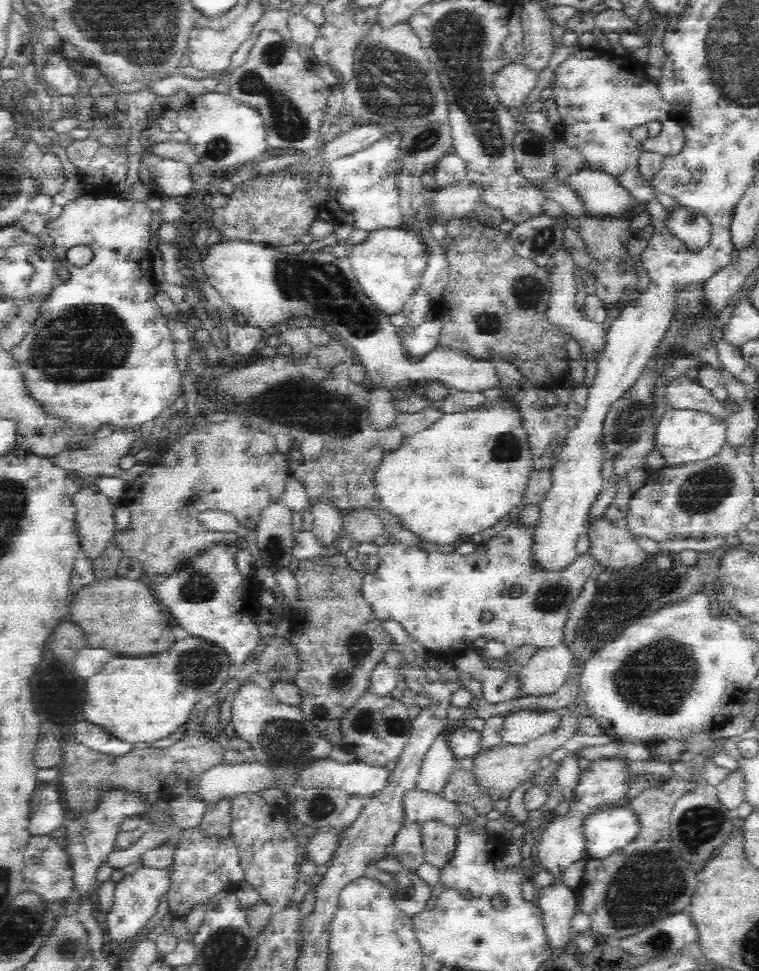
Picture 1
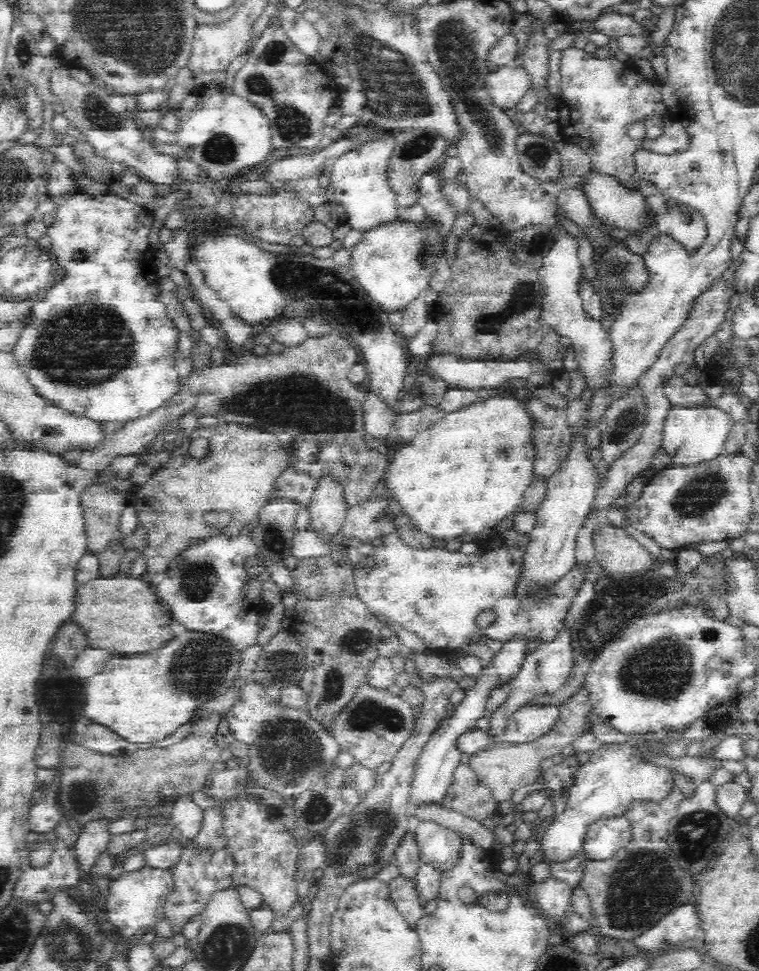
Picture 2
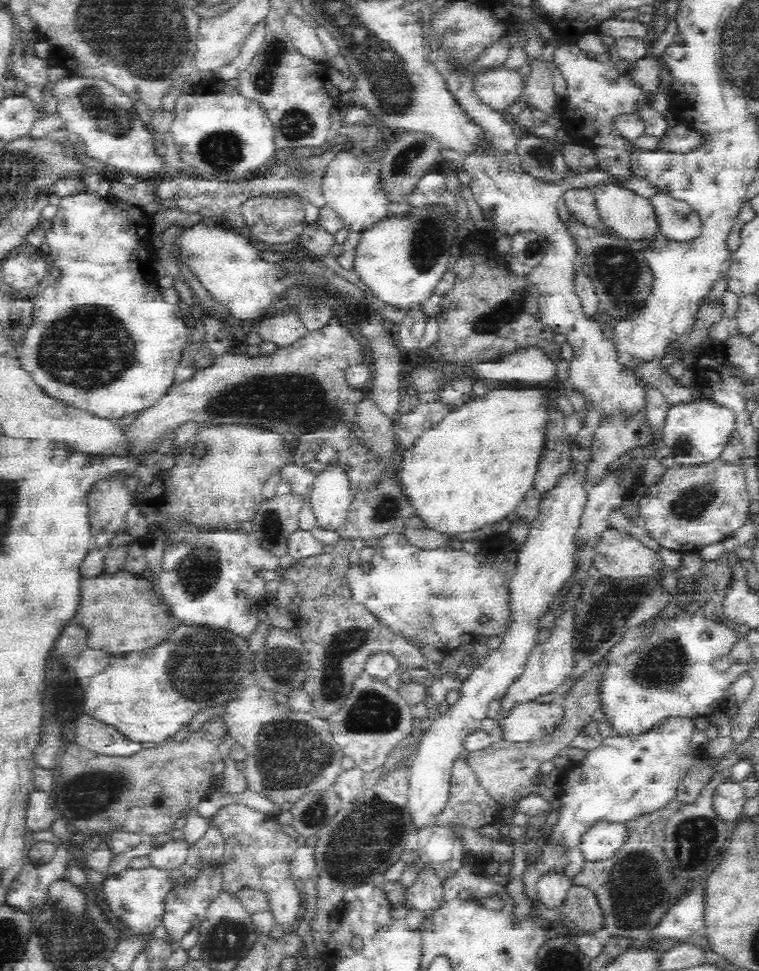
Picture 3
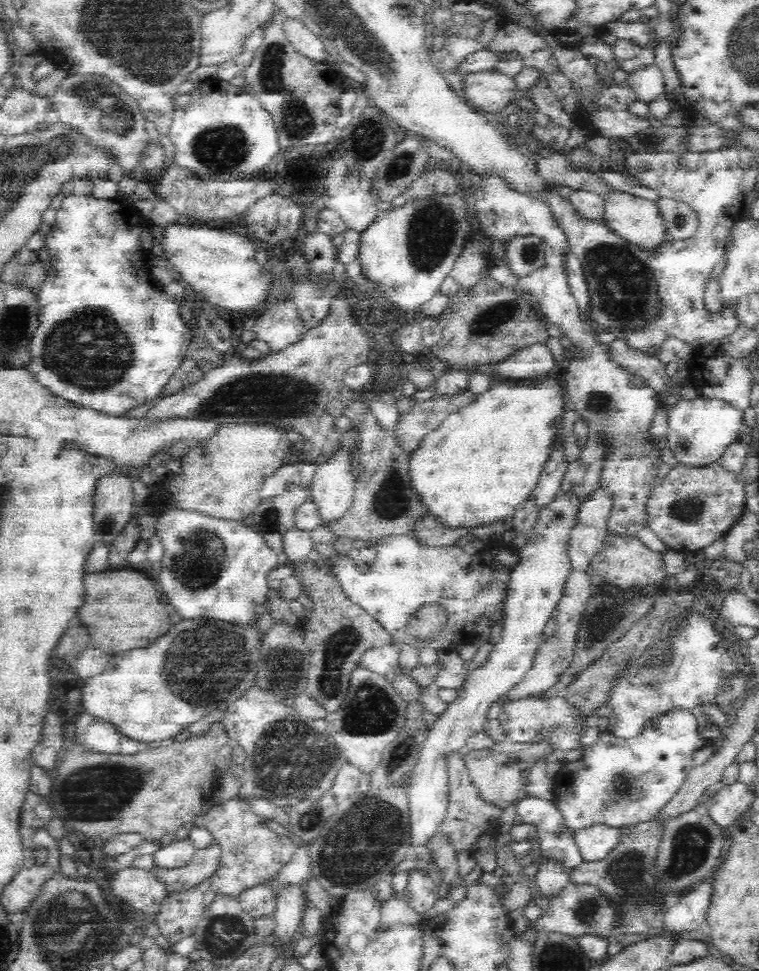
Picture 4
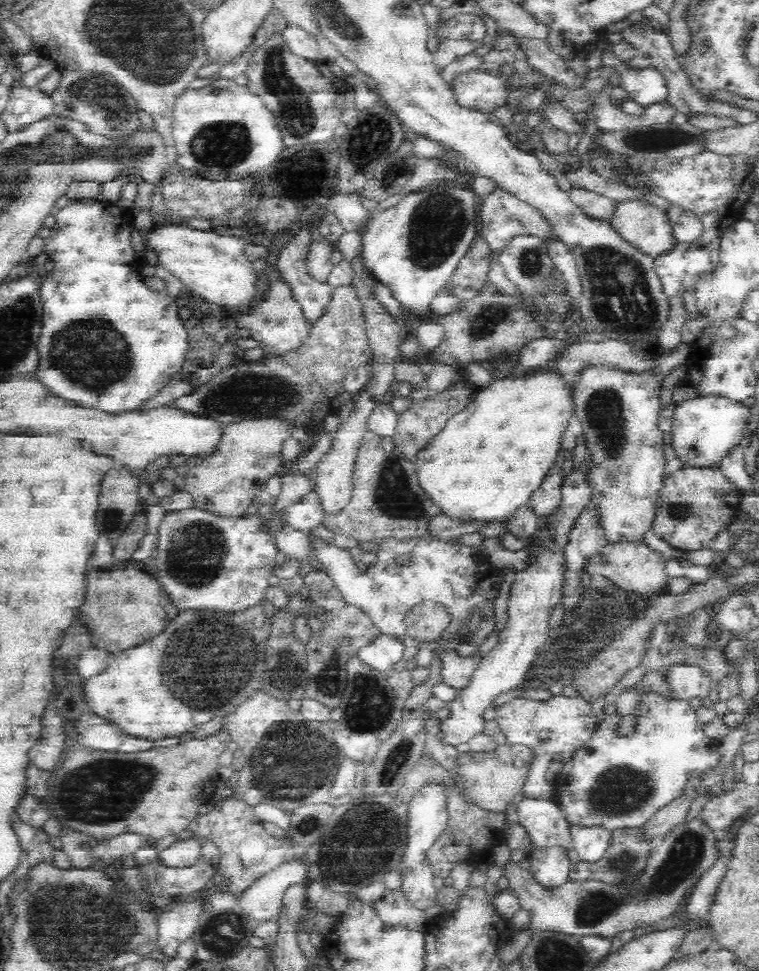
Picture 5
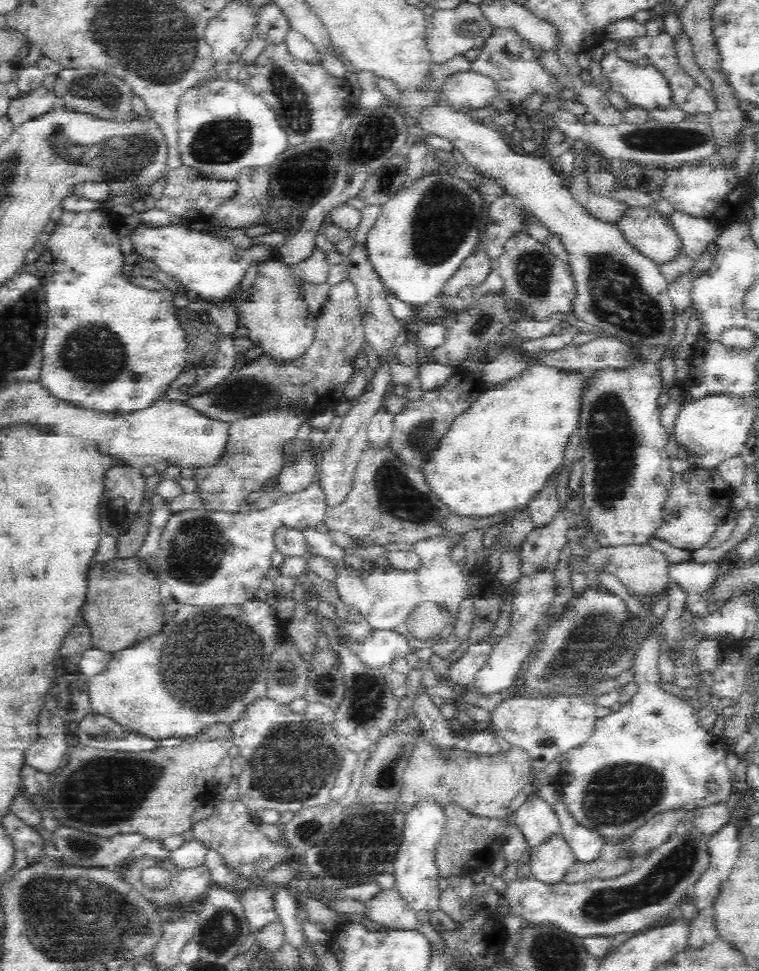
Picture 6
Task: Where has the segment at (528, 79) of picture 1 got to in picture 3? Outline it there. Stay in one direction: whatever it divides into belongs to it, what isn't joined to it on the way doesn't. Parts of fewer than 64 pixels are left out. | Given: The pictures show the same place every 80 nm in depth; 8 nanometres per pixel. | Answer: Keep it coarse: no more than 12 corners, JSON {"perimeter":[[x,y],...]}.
{"perimeter":[[498,67],[474,80],[478,97],[506,113],[518,102],[524,78]]}

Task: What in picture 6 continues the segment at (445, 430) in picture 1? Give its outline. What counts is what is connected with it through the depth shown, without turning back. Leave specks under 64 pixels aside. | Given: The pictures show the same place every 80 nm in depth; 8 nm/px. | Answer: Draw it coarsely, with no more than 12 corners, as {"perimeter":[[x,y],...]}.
{"perimeter":[[589,372],[481,388],[422,463],[452,515],[525,509]]}

